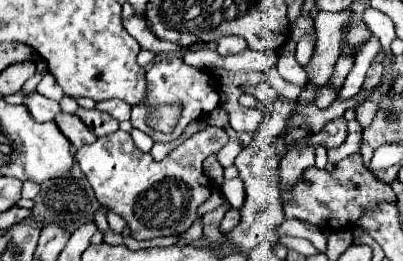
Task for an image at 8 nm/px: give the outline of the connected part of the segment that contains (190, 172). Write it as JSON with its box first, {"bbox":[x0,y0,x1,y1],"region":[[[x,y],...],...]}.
{"bbox":[75,127,227,239],"region":[[[207,127],[173,149],[165,159],[155,161],[151,153],[143,153],[135,147],[133,139],[125,131],[99,137],[95,143],[77,149],[75,159],[91,183],[101,205],[119,213],[129,229],[131,237],[153,239],[161,235],[181,235],[197,219],[197,209],[211,195],[211,181],[203,173],[203,159],[217,153],[227,143],[227,131]]]}

